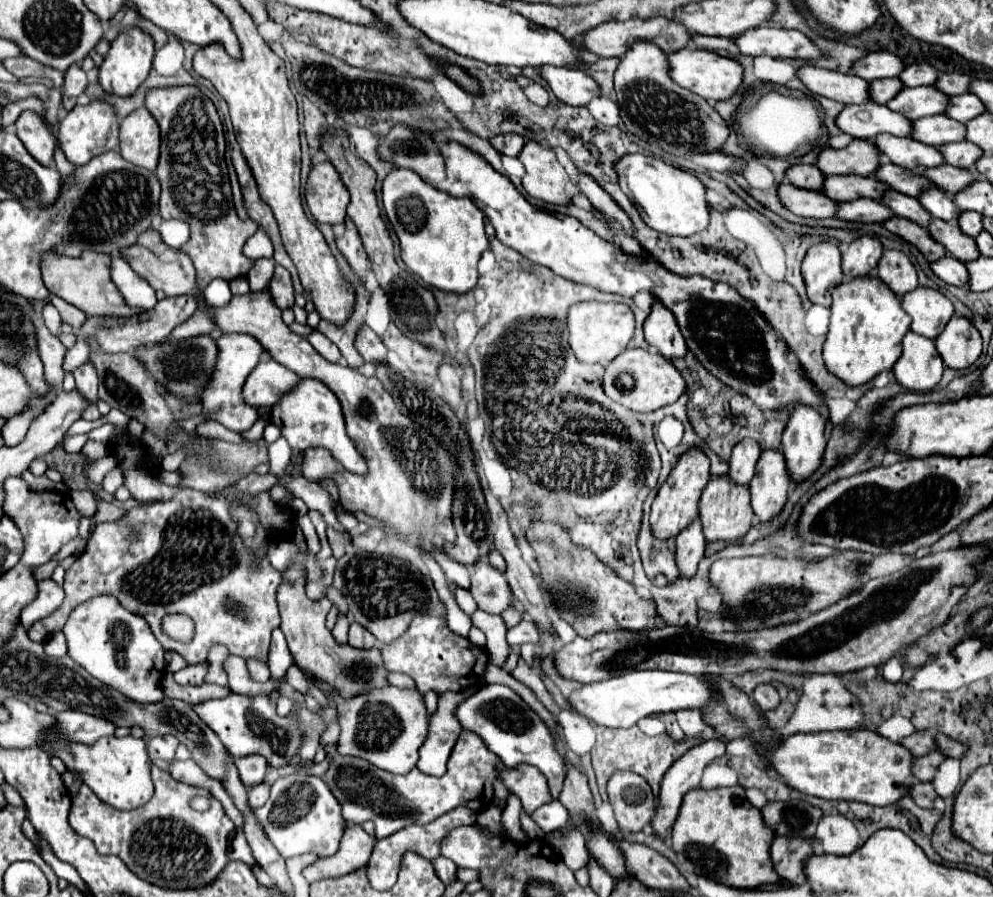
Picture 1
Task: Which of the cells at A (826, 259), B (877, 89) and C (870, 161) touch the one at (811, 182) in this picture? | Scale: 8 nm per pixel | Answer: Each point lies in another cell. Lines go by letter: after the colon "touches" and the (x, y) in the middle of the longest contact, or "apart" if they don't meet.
A: apart
B: apart
C: touches (819, 169)

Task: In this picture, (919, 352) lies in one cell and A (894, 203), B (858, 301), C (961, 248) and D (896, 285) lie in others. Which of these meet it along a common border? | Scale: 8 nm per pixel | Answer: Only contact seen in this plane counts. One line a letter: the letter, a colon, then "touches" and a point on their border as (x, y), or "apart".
A: apart
B: touches (901, 350)
C: apart
D: apart

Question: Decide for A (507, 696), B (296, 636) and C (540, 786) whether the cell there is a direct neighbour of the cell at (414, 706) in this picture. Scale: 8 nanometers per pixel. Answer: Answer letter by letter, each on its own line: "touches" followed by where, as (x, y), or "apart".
A: apart
B: touches (337, 690)
C: touches (372, 763)

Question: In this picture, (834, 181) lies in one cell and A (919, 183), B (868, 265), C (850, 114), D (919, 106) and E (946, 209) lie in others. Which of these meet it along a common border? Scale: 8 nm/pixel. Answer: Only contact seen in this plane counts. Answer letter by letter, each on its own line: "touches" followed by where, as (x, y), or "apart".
A: touches (881, 181)
B: apart
C: apart
D: apart
E: apart

